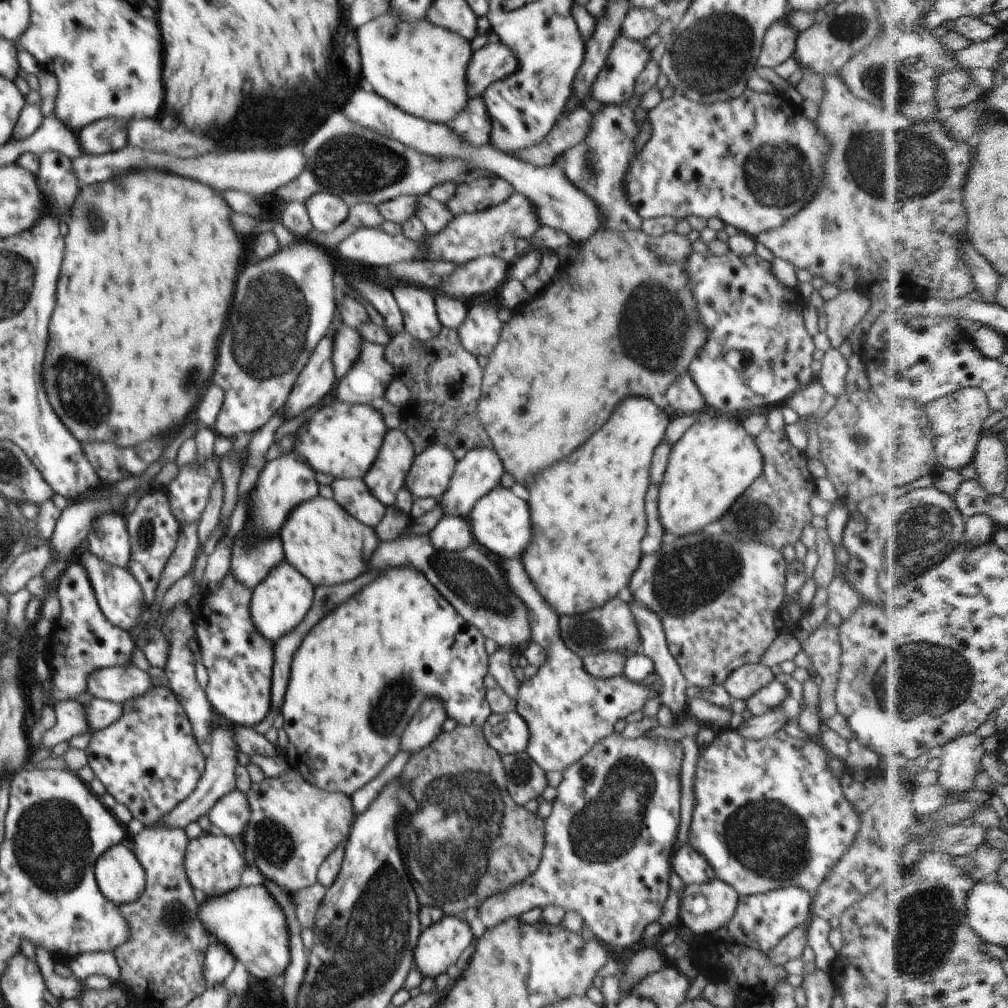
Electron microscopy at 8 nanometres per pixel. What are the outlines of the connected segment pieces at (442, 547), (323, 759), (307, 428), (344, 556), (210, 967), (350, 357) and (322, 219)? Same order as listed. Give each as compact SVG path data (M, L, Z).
M447 516L436 523L429 533L433 548L438 551L460 551L469 548L475 541L466 519Z
M390 568L386 574L382 574L378 580L374 580L370 586L366 586L356 598L348 600L346 604L338 606L328 618L324 618L318 626L312 628L312 632L304 638L300 649L295 651L291 665L291 676L285 700L281 705L281 716L283 717L283 730L289 737L289 745L286 756L294 755L298 761L298 770L303 778L318 789L327 792L340 792L353 795L358 789L366 786L374 780L386 764L398 754L390 752L390 740L400 740L404 728L408 726L412 714L420 708L422 700L429 697L437 697L445 707L447 716L457 724L483 726L493 711L487 702L487 689L484 687L484 678L489 673L489 655L485 650L485 637L474 626L466 623L466 620L440 596L440 592L430 586L430 582L416 570L406 568Z
M330 401L320 408L318 412L307 420L302 430L295 433L294 452L296 452L306 464L318 473L329 474L334 479L364 479L366 472L370 470L376 456L379 456L384 438L388 432L388 426L384 422L384 416L371 405L350 405L341 401Z
M322 496L304 502L297 508L294 508L290 517L282 526L278 537L282 542L285 560L291 566L294 566L305 578L308 578L315 588L318 586L342 584L342 582L354 580L354 578L358 578L360 574L364 574L364 570L366 570L368 564L370 564L370 558L372 558L374 550L378 548L381 542L376 535L374 527L356 521L333 499L328 500L322 498Z
M214 935L207 950L204 967L202 968L206 986L212 987L222 984L228 974L232 972L236 963L236 958L232 956L232 952L224 944L220 944Z
M339 327L335 335L333 364L337 380L342 379L360 357L363 337L356 328Z
M322 192L304 203L310 221L318 232L332 232L346 221L349 207L338 196Z

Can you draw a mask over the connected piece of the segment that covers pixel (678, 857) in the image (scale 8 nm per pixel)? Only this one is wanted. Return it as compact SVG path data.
M689 843L680 846L671 856L671 866L684 886L701 884L716 877L712 866Z

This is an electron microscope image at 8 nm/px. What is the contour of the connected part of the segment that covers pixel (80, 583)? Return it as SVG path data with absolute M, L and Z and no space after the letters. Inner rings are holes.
M78 562L70 563L65 572L56 581L56 588L61 605L60 617L54 622L53 632L48 637L50 642L47 645L47 653L45 649L42 651L49 662L50 676L48 678L53 682L53 691L51 693L53 702L44 703L44 705L52 705L53 707L59 701L74 700L86 692L88 676L98 669L132 663L131 655L137 646L133 642L130 632L124 631L122 628L107 621L95 598L88 574L81 564L78 564Z

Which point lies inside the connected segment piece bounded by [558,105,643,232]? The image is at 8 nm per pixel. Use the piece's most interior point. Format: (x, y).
(598, 165)

